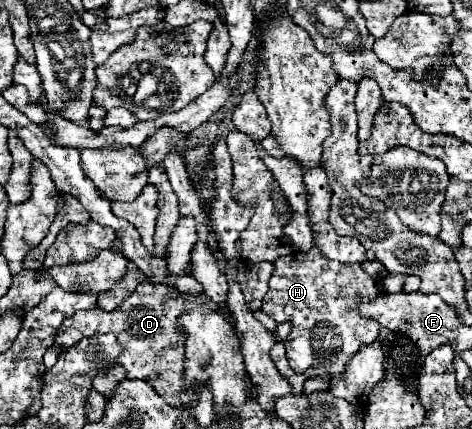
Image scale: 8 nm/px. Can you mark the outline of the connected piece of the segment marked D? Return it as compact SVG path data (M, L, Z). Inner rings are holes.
M142 282L116 310L104 312L100 308L80 310L72 318L66 318L56 332L56 346L62 350L74 346L80 338L92 336L94 332L114 332L122 344L122 354L118 364L126 368L128 378L148 380L168 404L178 406L178 392L184 388L184 336L178 328L176 318L184 312L184 298L174 288L154 282Z

